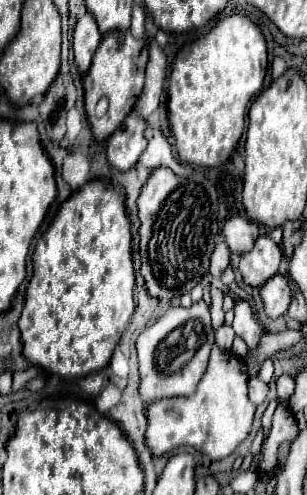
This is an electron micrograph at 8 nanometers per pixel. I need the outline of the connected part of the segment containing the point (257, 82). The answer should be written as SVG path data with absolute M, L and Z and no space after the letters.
M227 16L199 40L183 46L169 74L169 124L181 162L219 166L233 154L251 100L263 90L267 46L261 30L245 16Z

